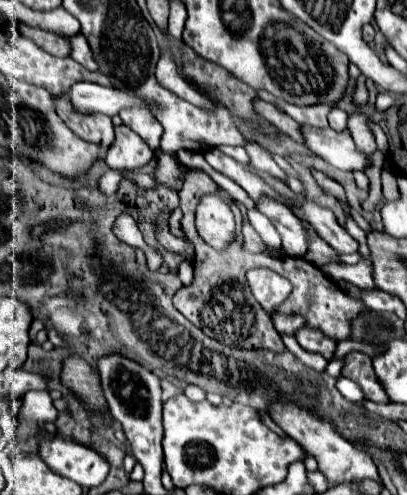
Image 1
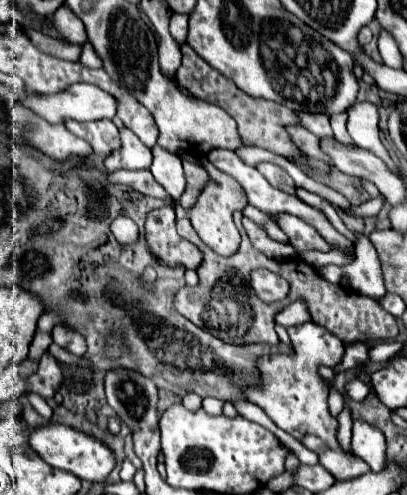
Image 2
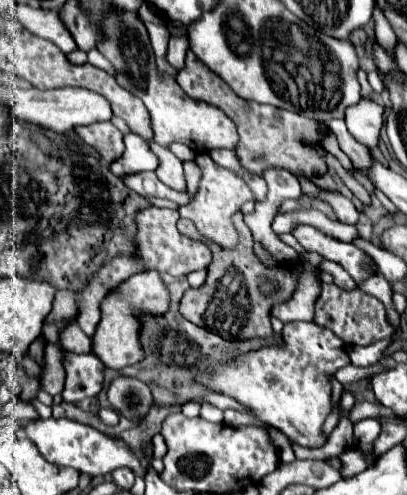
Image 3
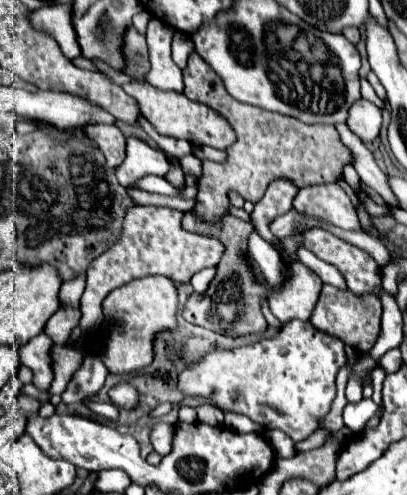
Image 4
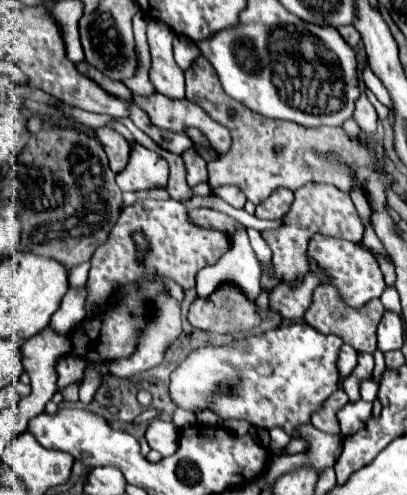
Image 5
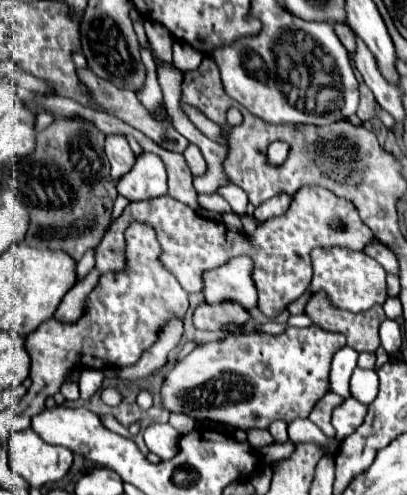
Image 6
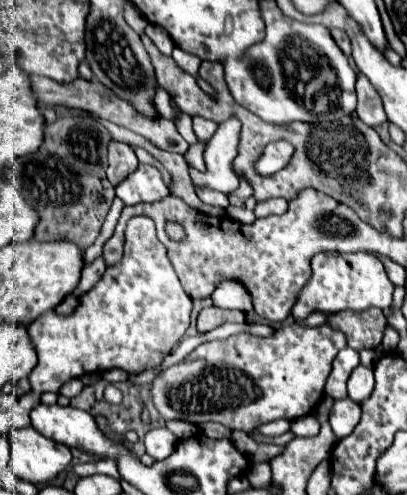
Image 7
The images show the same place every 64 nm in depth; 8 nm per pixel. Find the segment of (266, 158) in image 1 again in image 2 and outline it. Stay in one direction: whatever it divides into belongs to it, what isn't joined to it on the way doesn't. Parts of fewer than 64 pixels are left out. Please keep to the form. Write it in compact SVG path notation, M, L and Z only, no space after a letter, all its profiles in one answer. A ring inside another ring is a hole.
M260 162L260 164L256 166L256 170L258 170L274 188L280 188L280 190L284 190L284 192L294 194L296 184L294 184L294 180L292 180L280 166L270 164L270 162Z

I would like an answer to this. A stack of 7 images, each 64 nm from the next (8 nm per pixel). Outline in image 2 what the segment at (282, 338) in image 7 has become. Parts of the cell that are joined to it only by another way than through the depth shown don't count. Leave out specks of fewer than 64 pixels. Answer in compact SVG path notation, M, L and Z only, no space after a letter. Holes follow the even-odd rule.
M306 322L294 328L288 328L290 340L294 344L292 356L264 356L258 360L258 368L262 372L262 384L260 386L244 386L246 398L254 404L258 404L268 418L282 428L284 432L292 434L296 440L300 440L308 450L316 452L320 458L320 464L336 478L358 478L362 474L370 472L370 466L356 456L350 450L344 450L336 438L338 432L338 420L328 410L328 388L324 386L318 366L336 366L344 354L344 344L334 334L330 334L326 328Z

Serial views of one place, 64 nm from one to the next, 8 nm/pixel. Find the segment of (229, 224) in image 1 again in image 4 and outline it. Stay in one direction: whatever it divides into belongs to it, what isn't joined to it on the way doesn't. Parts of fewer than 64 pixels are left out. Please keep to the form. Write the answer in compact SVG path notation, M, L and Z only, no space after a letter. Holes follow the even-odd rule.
M190 54L188 66L182 70L184 74L184 94L190 100L198 100L212 110L226 116L226 120L232 124L238 142L228 148L228 160L222 164L214 161L202 160L202 176L198 180L198 194L196 194L196 206L190 210L194 216L208 224L220 222L222 216L230 214L230 198L228 194L234 190L244 200L258 202L264 196L266 186L278 178L290 178L298 188L322 184L322 182L334 182L342 176L342 166L346 162L352 162L348 148L342 146L338 132L334 126L328 124L304 124L298 118L284 116L278 112L268 112L244 102L238 102L232 98L220 76L200 60L198 54Z

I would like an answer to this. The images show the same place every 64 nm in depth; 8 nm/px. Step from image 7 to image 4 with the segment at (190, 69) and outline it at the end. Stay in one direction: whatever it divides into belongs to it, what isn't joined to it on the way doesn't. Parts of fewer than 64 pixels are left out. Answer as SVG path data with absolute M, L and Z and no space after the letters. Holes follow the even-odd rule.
M176 36L172 40L172 60L178 64L178 68L186 66L188 54L194 50L194 44L190 40L190 36Z

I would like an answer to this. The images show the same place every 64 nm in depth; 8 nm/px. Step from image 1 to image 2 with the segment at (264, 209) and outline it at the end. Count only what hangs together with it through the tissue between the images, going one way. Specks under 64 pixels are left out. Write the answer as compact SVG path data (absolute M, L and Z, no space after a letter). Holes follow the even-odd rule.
M286 212L276 214L276 224L288 236L290 244L294 246L294 250L298 254L306 252L306 250L322 250L322 252L332 250L332 246L328 242L324 242L324 238L312 226L308 226L304 220L300 220L292 214L286 214Z

